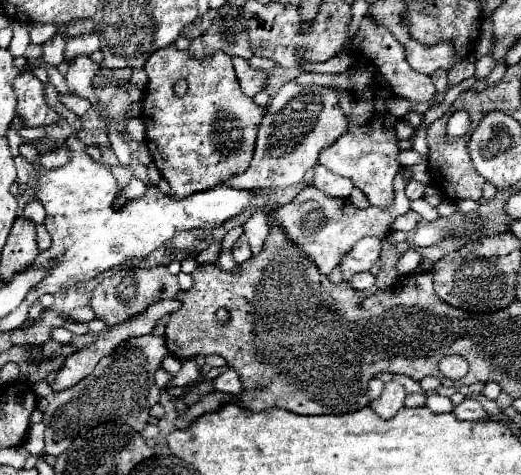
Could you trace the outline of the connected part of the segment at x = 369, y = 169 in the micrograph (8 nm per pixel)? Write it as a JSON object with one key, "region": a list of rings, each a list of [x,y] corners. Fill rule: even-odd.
{"region":[[[357,57],[349,69],[351,77],[351,95],[355,101],[353,111],[347,115],[347,131],[327,149],[321,151],[319,163],[327,167],[329,171],[347,177],[359,187],[371,205],[375,207],[389,207],[395,199],[395,189],[393,189],[393,179],[399,173],[401,165],[397,161],[397,155],[401,153],[399,149],[399,139],[395,135],[395,129],[385,127],[385,119],[389,117],[385,101],[393,97],[391,85],[381,77],[381,73],[375,69],[373,63],[365,57]]]}

